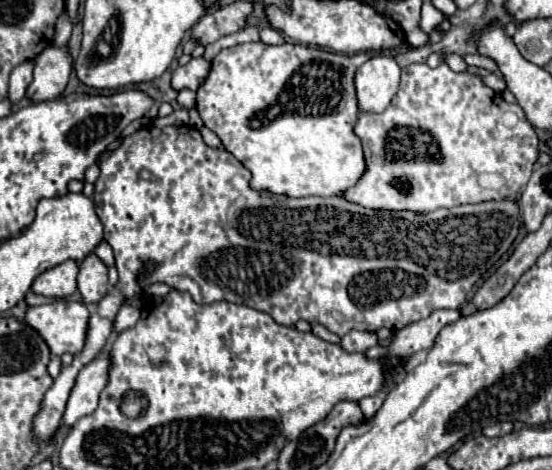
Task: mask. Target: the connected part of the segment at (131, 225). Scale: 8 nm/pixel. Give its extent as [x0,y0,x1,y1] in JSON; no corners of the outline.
[34,125,522,443]

